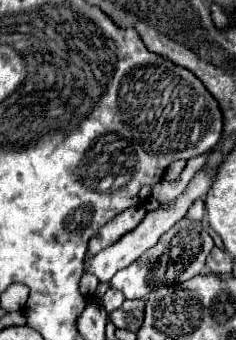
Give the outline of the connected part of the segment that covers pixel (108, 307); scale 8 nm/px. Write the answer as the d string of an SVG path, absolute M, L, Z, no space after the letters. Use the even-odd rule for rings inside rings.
M108 290L106 296L102 296L102 302L104 302L104 310L108 314L112 314L114 310L120 308L120 304L124 302L124 296L118 292L118 290Z

